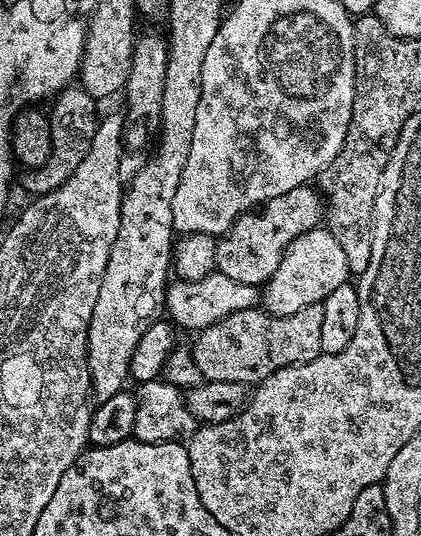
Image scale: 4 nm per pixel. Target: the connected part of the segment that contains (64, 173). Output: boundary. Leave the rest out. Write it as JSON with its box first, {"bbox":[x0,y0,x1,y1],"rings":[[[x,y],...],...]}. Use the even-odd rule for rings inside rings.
{"bbox":[24,86,98,194],"rings":[[[69,86],[59,93],[51,104],[49,128],[52,139],[52,156],[43,167],[27,173],[28,177],[25,178],[24,184],[32,191],[32,194],[43,194],[61,188],[70,178],[70,174],[74,174],[74,170],[78,170],[78,162],[82,162],[82,158],[86,158],[96,133],[98,100],[85,88]]]}

